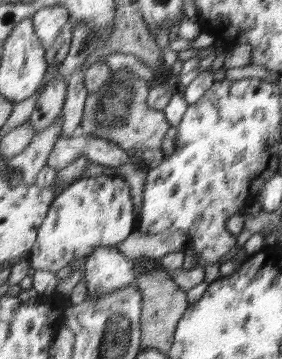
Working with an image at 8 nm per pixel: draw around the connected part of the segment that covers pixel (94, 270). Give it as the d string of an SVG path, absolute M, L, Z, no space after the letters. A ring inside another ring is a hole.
M117 245L102 246L87 255L85 263L87 298L110 294L125 286L136 286L133 261L122 254Z

